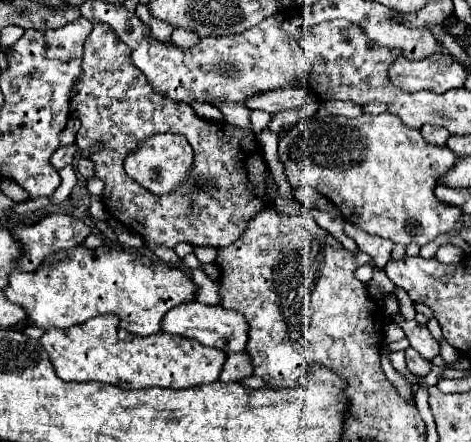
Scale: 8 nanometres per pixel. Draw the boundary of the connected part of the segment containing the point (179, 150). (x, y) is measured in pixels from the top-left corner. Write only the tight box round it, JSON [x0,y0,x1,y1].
[125,133,193,195]

